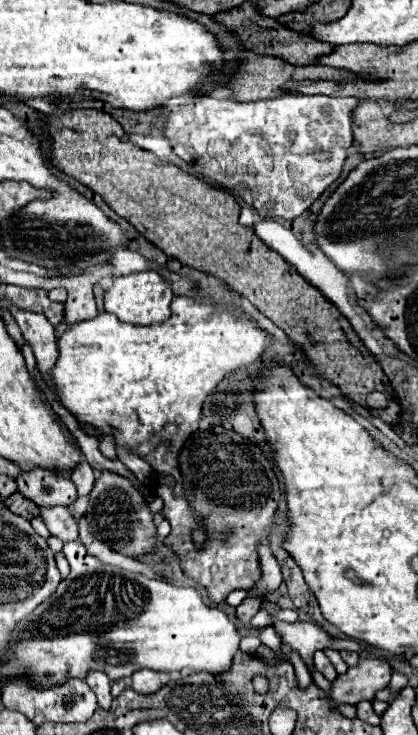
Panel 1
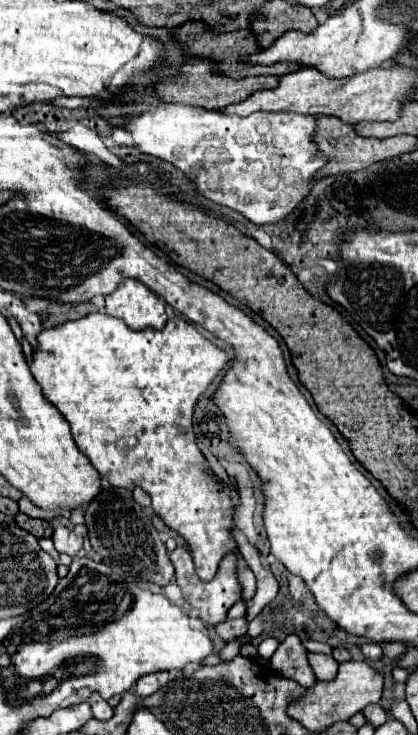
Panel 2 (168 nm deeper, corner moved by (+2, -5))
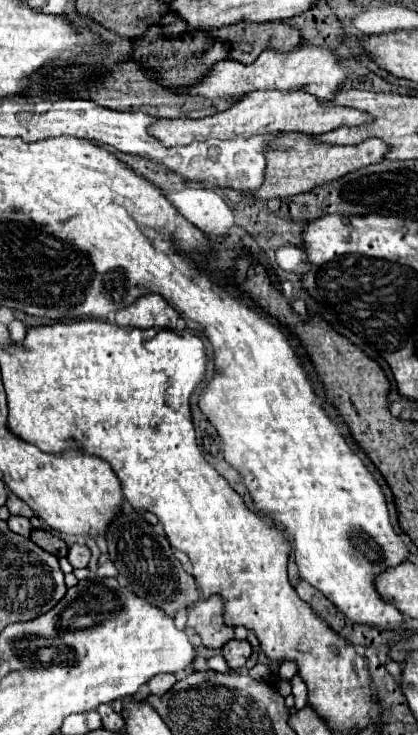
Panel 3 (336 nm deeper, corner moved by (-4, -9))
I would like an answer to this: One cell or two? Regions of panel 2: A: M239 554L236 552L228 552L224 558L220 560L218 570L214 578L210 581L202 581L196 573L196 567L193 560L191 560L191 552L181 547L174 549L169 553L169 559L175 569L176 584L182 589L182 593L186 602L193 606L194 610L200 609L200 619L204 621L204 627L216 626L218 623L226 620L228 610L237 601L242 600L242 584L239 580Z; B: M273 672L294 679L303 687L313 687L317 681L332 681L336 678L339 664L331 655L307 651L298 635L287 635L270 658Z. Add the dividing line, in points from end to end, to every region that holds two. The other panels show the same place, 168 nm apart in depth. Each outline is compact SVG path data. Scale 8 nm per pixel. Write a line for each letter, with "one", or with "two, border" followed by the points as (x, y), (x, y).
A: one
B: two, border (309, 652), (306, 657), (317, 680)

